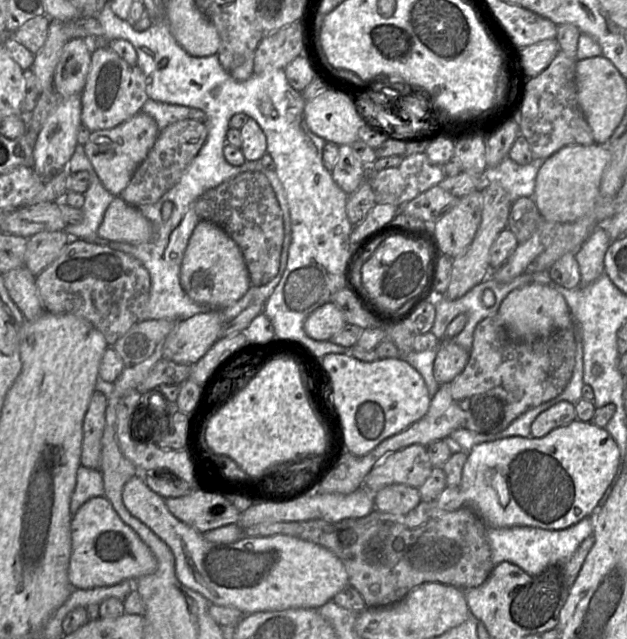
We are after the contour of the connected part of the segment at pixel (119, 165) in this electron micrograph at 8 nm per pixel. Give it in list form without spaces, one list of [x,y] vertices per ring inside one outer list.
[[[141,111],[112,129],[91,132],[84,150],[101,183],[110,193],[118,196],[125,189],[135,170],[152,149],[159,133],[155,119]]]

